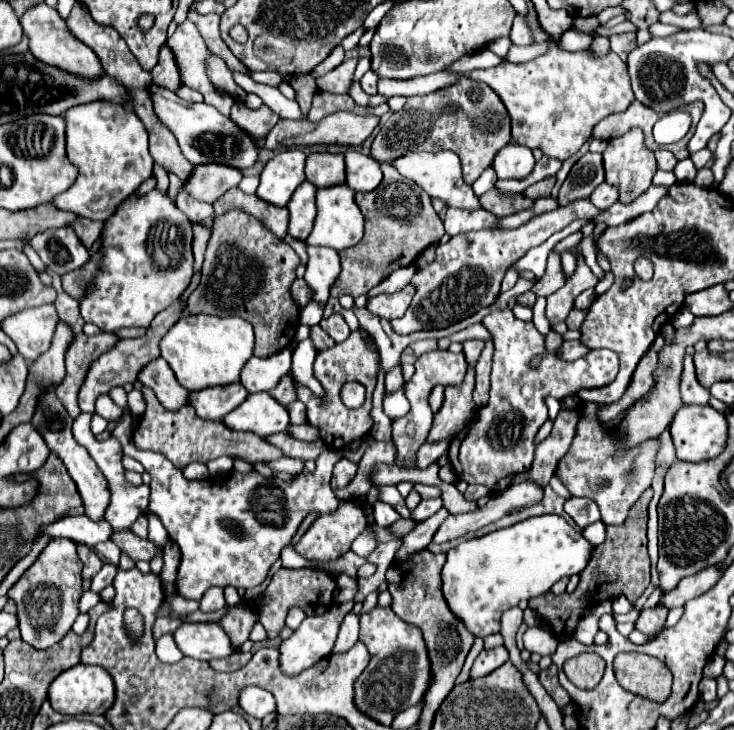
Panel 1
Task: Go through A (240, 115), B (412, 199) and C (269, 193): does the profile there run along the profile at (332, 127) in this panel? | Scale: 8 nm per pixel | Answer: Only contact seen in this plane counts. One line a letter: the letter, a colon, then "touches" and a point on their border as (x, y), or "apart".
A: touches (270, 129)
B: apart
C: touches (291, 147)

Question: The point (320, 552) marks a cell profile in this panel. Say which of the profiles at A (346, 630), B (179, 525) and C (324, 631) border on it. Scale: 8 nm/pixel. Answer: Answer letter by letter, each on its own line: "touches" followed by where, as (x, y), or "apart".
A: apart
B: touches (332, 511)
C: apart

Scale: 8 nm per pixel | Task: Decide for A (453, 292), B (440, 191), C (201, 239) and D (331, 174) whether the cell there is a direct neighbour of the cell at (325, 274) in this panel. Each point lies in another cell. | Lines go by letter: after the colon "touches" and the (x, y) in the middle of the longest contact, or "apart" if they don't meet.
A: apart
B: apart
C: apart
D: apart

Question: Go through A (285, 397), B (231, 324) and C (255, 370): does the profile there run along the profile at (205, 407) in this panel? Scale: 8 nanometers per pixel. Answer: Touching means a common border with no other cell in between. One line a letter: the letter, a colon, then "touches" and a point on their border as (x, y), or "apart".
A: apart
B: touches (213, 386)
C: touches (244, 387)

